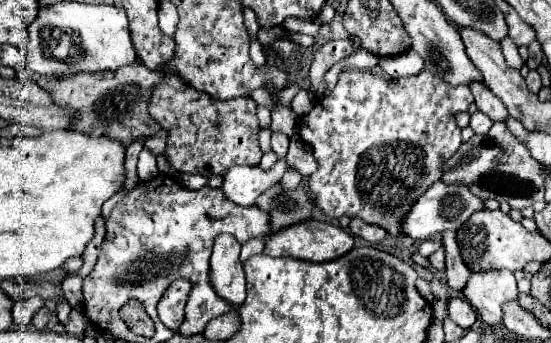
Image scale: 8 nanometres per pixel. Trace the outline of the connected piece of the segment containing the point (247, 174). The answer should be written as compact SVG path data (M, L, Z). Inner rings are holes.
M280 157L270 171L262 171L260 167L234 165L222 175L224 183L220 189L232 203L250 207L266 187L272 187L272 183L282 179L286 169L288 169L286 157Z

